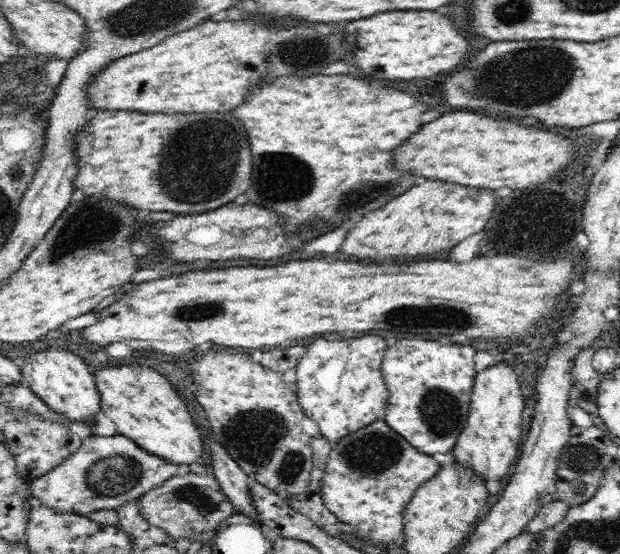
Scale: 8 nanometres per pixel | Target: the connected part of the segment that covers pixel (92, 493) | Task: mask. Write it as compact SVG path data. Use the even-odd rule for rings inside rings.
M119 433L108 437L91 434L69 459L34 479L30 490L49 508L88 516L96 510L117 510L127 501L138 501L145 492L173 477L177 469L177 464L143 450L127 436Z

